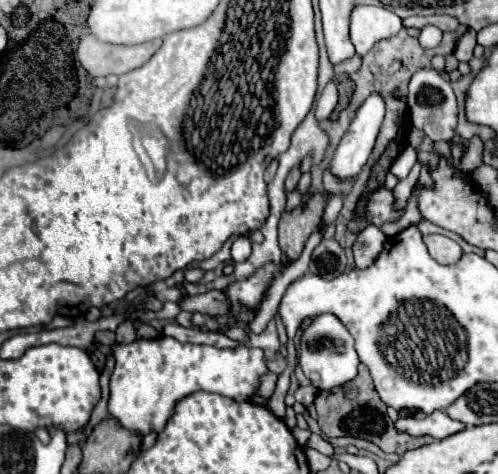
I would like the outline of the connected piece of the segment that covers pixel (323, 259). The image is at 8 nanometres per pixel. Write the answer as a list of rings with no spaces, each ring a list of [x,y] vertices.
[[[322,238],[322,242],[314,248],[310,260],[310,272],[332,280],[346,270],[346,254],[342,246],[334,238]]]

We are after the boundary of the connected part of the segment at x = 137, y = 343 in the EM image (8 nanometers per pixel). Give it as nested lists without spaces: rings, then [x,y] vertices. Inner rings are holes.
[[[160,336],[154,340],[134,340],[132,344],[98,348],[104,354],[112,352],[116,358],[108,412],[124,428],[136,430],[138,434],[162,432],[176,402],[200,390],[226,396],[234,402],[248,400],[258,390],[260,378],[268,374],[264,352],[244,344],[236,348],[216,348],[208,344],[182,344],[174,338]]]

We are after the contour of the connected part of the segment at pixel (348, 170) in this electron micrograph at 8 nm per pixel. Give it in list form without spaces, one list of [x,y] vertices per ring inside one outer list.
[[[380,92],[370,94],[364,104],[358,108],[348,132],[338,144],[334,158],[330,162],[332,174],[338,178],[352,178],[360,174],[368,156],[372,154],[378,130],[382,126],[386,104]]]

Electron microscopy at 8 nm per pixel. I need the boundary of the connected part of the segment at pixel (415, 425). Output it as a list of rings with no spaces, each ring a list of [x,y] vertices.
[[[434,412],[422,420],[416,420],[412,416],[404,416],[396,422],[396,428],[400,432],[406,432],[410,436],[432,436],[436,440],[448,438],[460,430],[464,430],[464,424],[458,420],[452,420],[446,412]]]

